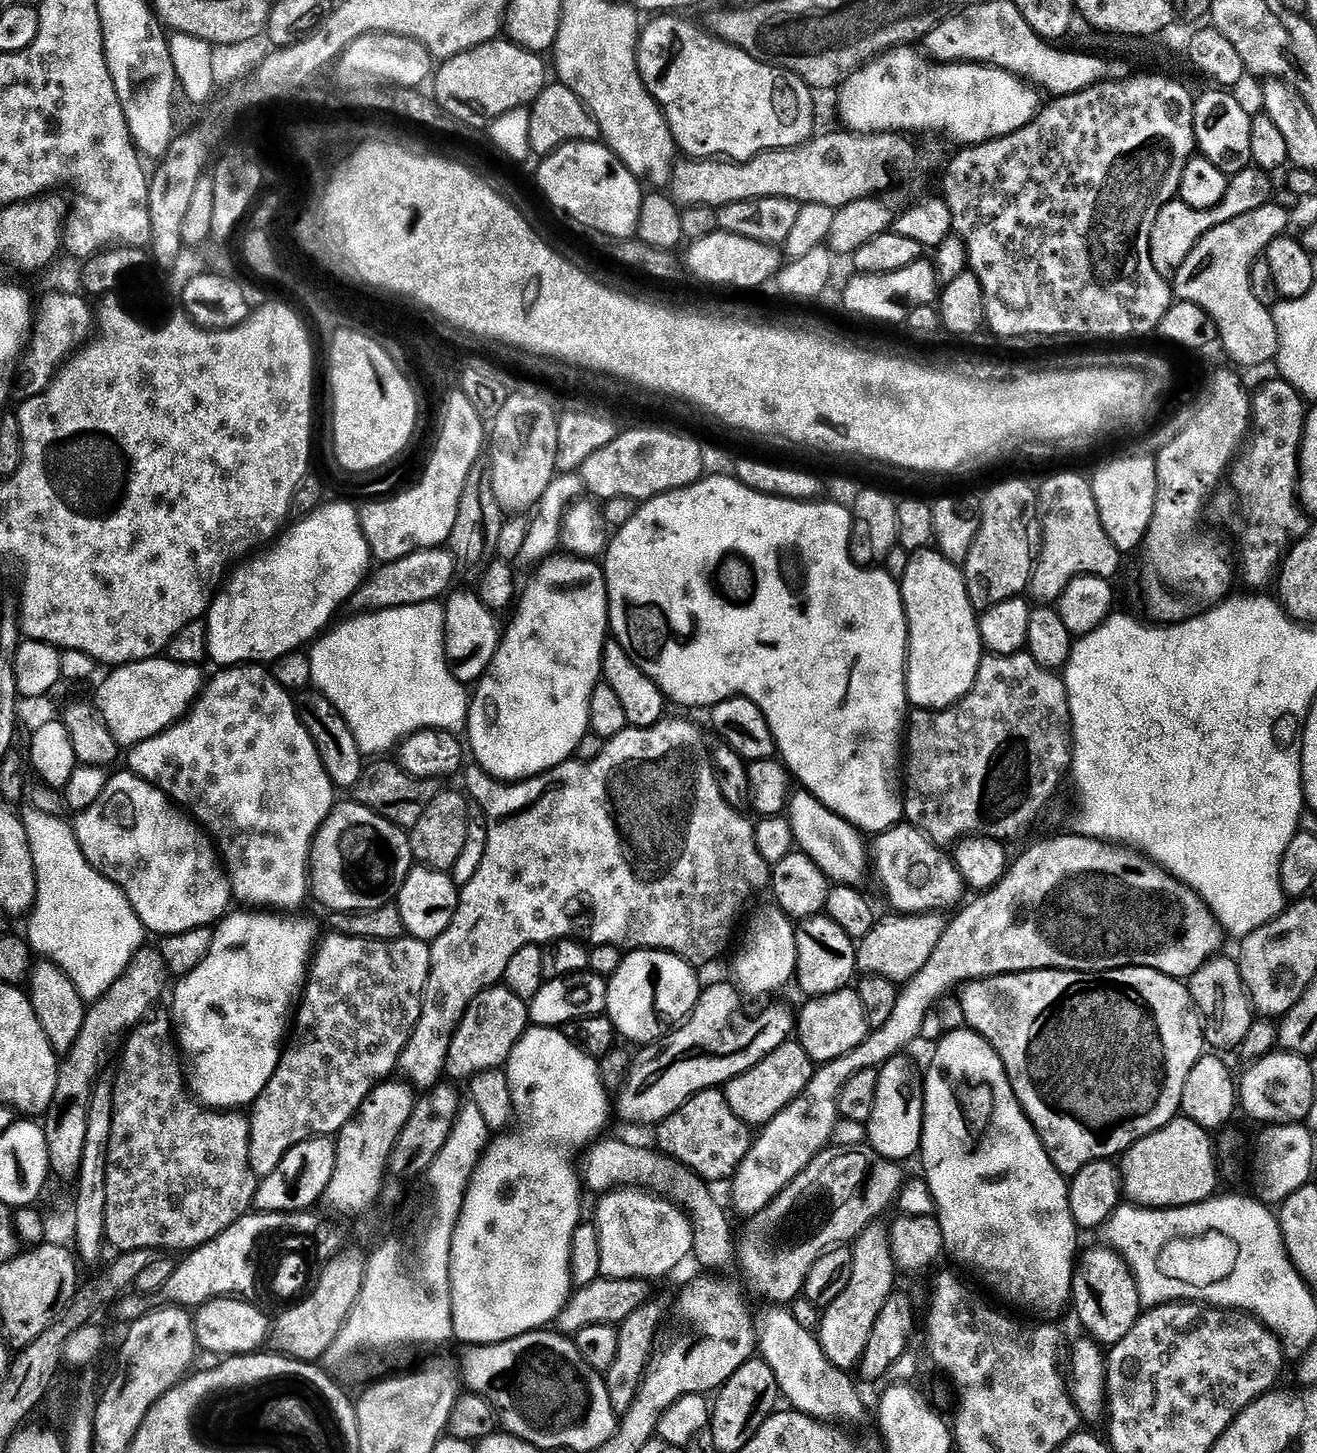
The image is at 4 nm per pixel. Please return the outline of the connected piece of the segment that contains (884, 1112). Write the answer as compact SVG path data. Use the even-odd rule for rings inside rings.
M901 1054L888 1060L879 1069L877 1096L872 1117L866 1123L867 1143L888 1160L905 1162L920 1151L920 1139L924 1129L924 1076Z

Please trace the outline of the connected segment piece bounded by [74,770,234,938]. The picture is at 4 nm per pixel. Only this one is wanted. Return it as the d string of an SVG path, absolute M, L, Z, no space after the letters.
M121 770L117 776L115 774L109 775L106 790L102 790L102 798L98 798L98 802L94 802L94 806L77 811L75 816L74 827L82 854L90 862L90 866L94 866L94 870L98 870L107 880L119 886L124 892L124 897L132 903L132 909L138 914L138 918L149 933L157 932L157 937L163 938L174 934L182 934L186 930L206 928L215 925L229 911L228 903L233 903L234 900L232 886L228 882L228 873L222 867L222 861L212 837L187 812L173 804L171 798L161 788L156 788L150 782L138 778L133 772Z

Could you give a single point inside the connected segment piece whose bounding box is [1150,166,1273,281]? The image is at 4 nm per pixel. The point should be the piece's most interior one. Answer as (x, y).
(1178, 228)

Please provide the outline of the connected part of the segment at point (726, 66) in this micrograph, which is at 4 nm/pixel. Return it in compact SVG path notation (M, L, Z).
M660 14L655 17L656 24L647 25L646 30L641 31L638 55L640 58L640 73L642 82L650 90L650 94L660 104L664 111L664 117L668 119L668 125L672 128L672 137L676 139L679 151L692 158L711 160L713 158L727 158L733 162L747 162L753 160L759 152L772 152L775 148L790 148L797 144L803 144L809 139L808 127L816 120L816 108L812 105L810 89L806 81L799 78L786 78L780 70L770 70L769 65L757 64L751 56L745 56L741 48L733 48L724 40L717 40L711 31L696 32L692 24L680 24L676 14Z

